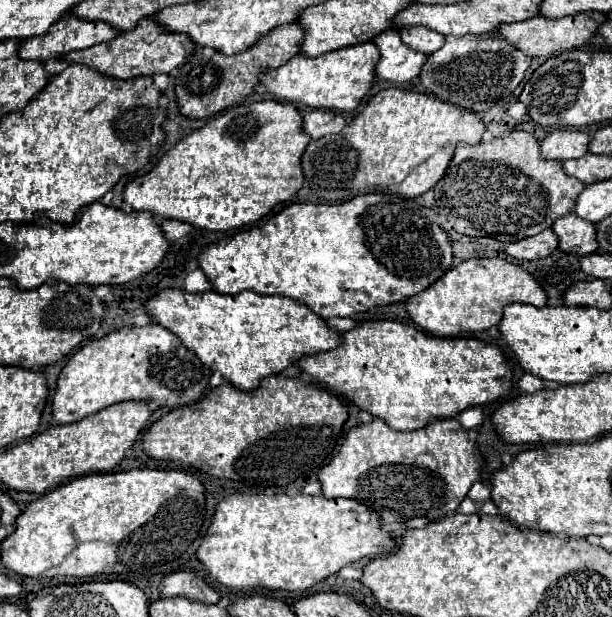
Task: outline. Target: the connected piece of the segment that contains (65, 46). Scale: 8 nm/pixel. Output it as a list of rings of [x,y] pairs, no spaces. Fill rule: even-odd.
[[[67,16],[53,24],[47,34],[27,38],[23,40],[19,54],[25,60],[57,60],[73,50],[83,50],[95,44],[111,42],[111,38],[117,38],[119,30],[109,26],[101,20],[83,20],[77,16]]]

